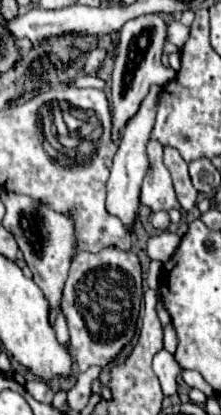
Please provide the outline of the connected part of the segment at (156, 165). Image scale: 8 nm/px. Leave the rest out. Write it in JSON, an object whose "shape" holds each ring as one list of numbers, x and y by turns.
{"shape":[[149,141,147,153,151,167,143,179,141,205,147,205,153,211,161,211,161,209,169,211,173,207,179,209,179,201,175,197,169,171,163,165,163,145,159,145,157,141]]}

